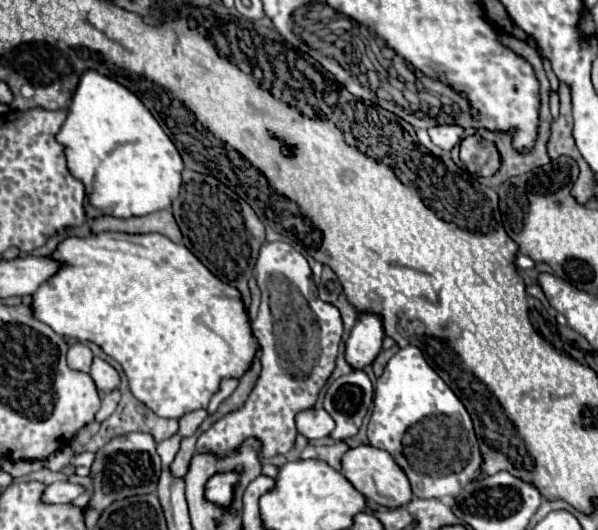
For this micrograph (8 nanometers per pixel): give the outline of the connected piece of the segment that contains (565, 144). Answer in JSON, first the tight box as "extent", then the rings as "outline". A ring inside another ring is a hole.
{"extent":[547,83,581,167],"outline":[[[561,83],[561,87],[559,87],[559,99],[561,99],[561,115],[559,115],[559,119],[553,121],[553,131],[551,131],[547,151],[549,151],[551,159],[569,155],[581,167],[581,153],[575,145],[573,127],[571,127],[571,95],[569,95],[569,89],[565,87],[565,83]]]}

